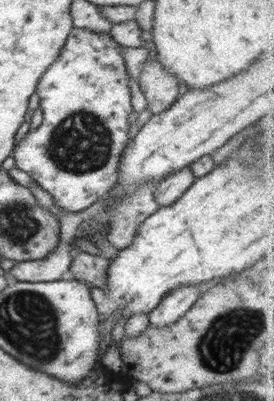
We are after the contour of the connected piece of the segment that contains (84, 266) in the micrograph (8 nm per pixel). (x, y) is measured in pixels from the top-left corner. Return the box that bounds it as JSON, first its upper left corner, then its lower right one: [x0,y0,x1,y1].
[69,251,109,288]

